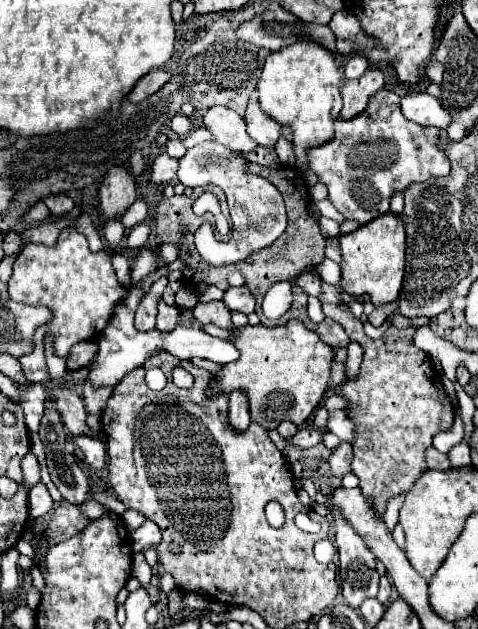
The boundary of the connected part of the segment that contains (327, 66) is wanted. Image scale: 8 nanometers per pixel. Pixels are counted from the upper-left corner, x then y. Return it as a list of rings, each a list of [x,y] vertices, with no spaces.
[[[294,43],[290,47],[272,53],[258,79],[258,103],[266,115],[278,121],[282,127],[288,125],[292,129],[292,147],[296,155],[296,167],[300,171],[308,169],[306,151],[324,145],[334,135],[334,121],[342,109],[340,95],[342,71],[338,69],[336,57],[328,53],[328,49],[316,43]]]

